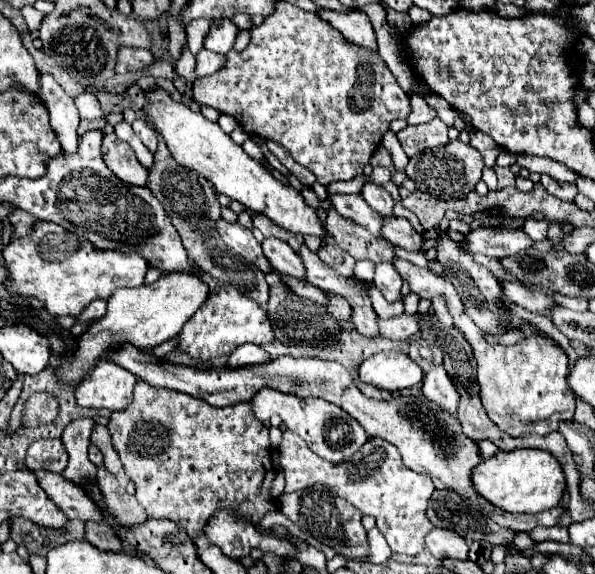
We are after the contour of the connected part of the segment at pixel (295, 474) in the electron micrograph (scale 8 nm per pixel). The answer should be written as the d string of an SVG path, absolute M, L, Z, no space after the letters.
M285 430L279 446L279 456L287 480L285 492L305 490L313 484L325 484L337 492L337 496L345 498L357 510L361 510L363 516L373 516L377 520L377 528L393 552L417 556L425 548L425 536L433 528L425 516L425 510L435 486L429 476L405 468L399 450L393 444L375 436L369 438L359 448L359 452L351 456L349 462L331 464L313 454L305 440L301 440L295 432Z

